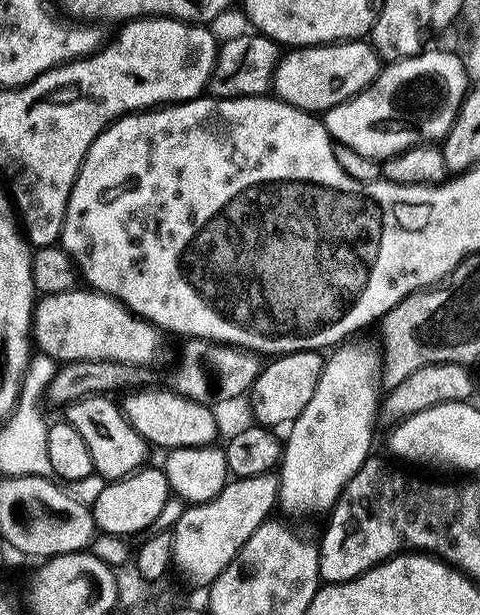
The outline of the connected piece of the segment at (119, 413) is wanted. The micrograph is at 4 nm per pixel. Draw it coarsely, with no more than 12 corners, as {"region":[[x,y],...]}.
{"region":[[106,396],[82,398],[64,418],[84,436],[107,483],[147,465],[150,443]]}

